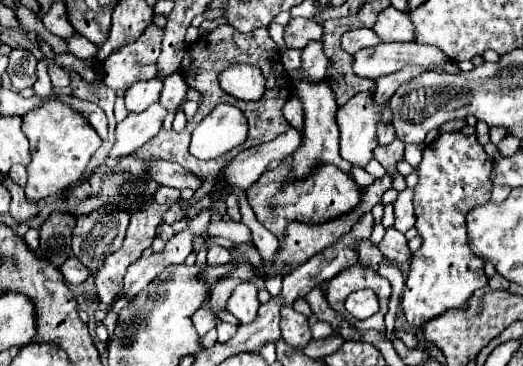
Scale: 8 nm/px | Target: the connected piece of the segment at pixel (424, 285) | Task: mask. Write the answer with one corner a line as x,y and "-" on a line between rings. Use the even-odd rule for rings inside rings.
440,134
424,148
422,162
416,168
418,184
414,188
416,230
422,236
422,246
414,252
402,294
402,308
408,324
422,326
448,308
464,306
472,292
488,282
484,258
476,256
468,244
466,214
490,200
492,166
494,160
484,152
474,134

